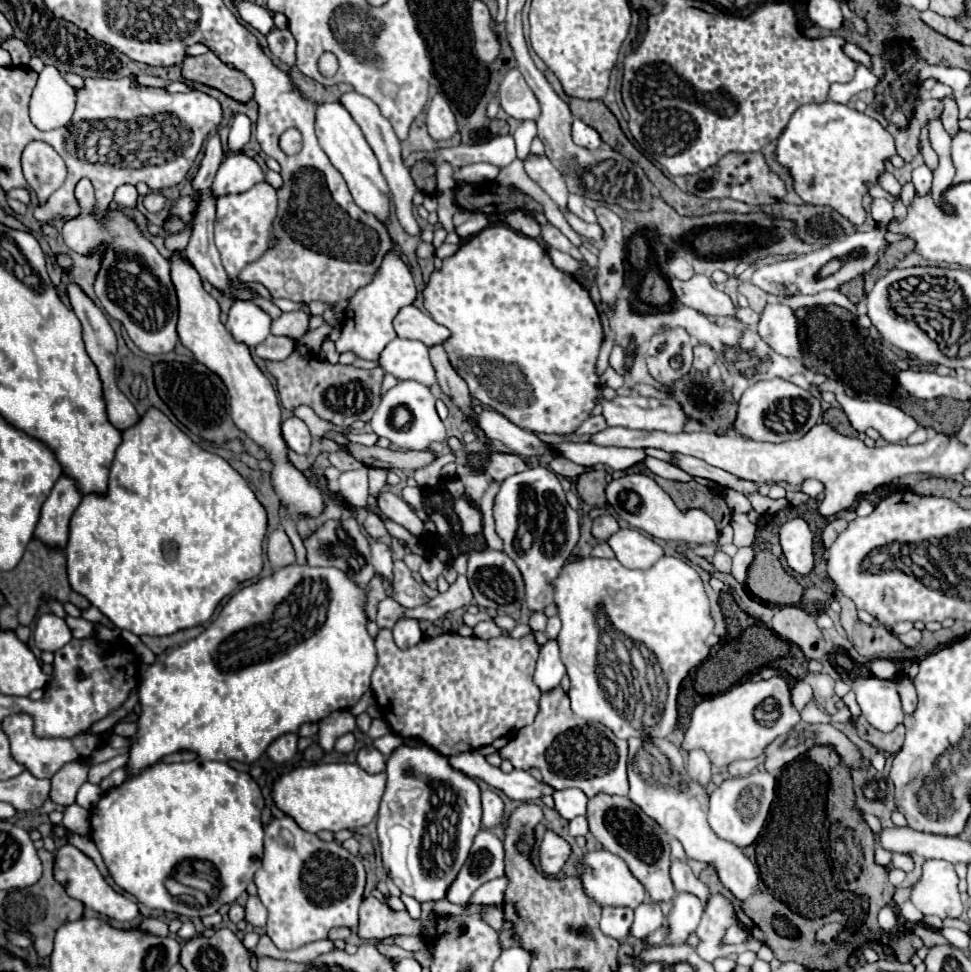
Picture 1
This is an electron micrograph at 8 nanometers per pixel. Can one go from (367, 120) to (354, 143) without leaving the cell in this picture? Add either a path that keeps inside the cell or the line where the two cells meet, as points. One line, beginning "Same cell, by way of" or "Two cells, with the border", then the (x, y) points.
Two cells, with the border (344, 106), (362, 130), (368, 145), (372, 148), (377, 159)

